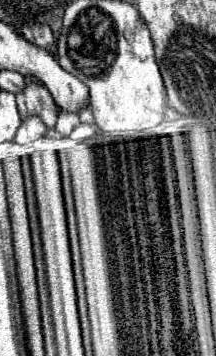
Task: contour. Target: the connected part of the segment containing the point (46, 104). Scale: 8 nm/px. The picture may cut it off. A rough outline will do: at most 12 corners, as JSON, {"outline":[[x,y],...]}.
{"outline":[[25,76],[17,94],[21,118],[39,116],[47,128],[57,124],[57,104],[47,88]]}

